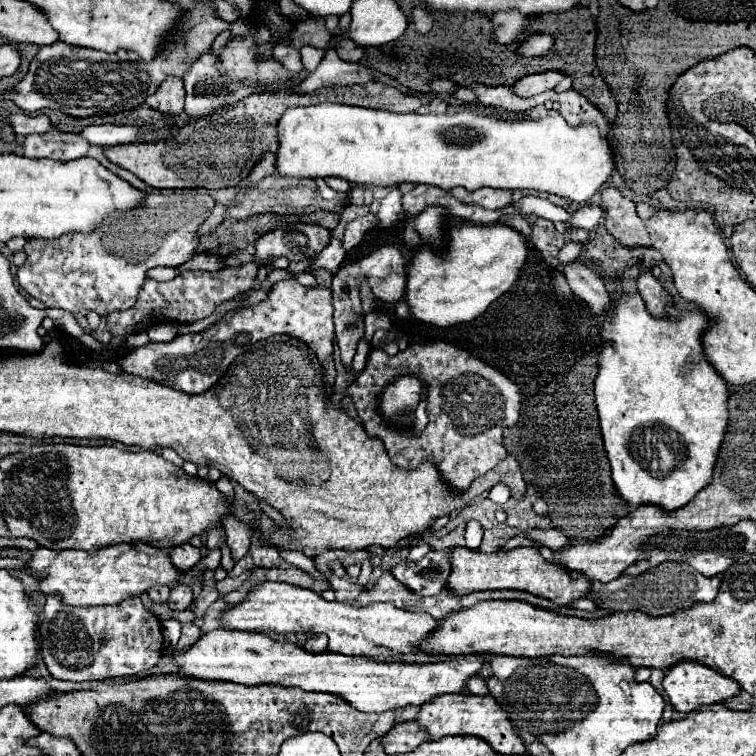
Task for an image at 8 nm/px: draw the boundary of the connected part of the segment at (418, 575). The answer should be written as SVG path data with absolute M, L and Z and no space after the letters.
M430 551L420 561L400 561L390 567L390 573L416 595L438 595L446 589L450 573L448 551Z

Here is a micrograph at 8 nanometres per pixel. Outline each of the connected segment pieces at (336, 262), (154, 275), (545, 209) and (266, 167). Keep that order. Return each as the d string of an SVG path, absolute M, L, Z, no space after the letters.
M332 239L330 245L317 255L317 260L315 261L311 271L313 272L317 268L328 269L332 275L336 275L344 263L344 257L346 257L346 251L342 247L342 241L338 239Z
M154 267L148 271L148 277L150 279L156 279L156 281L168 281L168 279L174 279L180 271L178 269L160 269L160 267Z
M534 195L524 197L522 201L516 201L512 205L520 207L528 219L532 219L532 215L534 215L534 219L536 217L550 219L552 223L556 223L556 221L568 221L570 219L570 213L564 207L558 207L558 205L550 203L548 199L540 199L540 197L534 197Z
M266 153L266 155L264 155L264 159L258 163L258 167L254 167L254 171L248 175L248 179L244 179L244 181L242 181L242 185L244 185L244 187L248 187L248 185L258 183L260 179L264 179L264 177L268 177L268 175L276 173L275 162L276 155Z

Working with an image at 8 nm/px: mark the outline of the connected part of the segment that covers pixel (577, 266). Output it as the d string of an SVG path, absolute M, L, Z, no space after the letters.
M568 263L562 267L566 279L568 279L568 285L572 289L572 293L586 301L596 313L602 313L610 307L612 303L612 295L606 291L604 287L604 281L602 277L596 273L596 269L592 269L590 265L584 265L584 263Z

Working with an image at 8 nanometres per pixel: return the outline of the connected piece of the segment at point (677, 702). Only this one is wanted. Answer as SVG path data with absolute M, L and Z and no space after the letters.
M678 663L670 667L662 685L672 707L682 713L696 711L704 705L726 703L740 693L738 683L700 663Z

